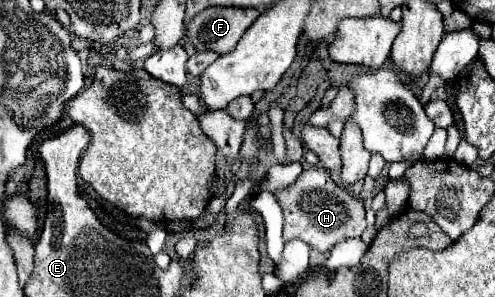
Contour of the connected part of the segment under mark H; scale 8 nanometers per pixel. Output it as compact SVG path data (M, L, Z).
M321 167L305 169L293 185L277 191L275 197L285 213L283 241L301 239L307 241L307 245L311 245L313 249L327 253L337 245L337 241L361 237L361 233L365 231L363 201L353 197L345 187L339 187Z

